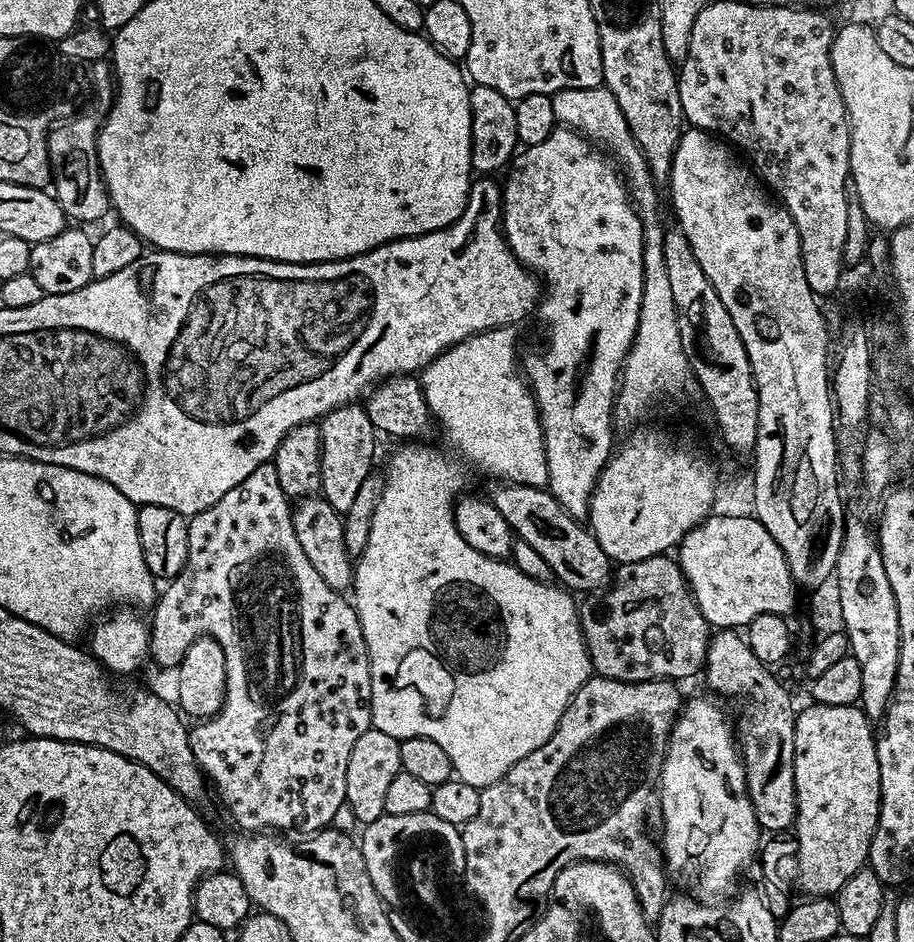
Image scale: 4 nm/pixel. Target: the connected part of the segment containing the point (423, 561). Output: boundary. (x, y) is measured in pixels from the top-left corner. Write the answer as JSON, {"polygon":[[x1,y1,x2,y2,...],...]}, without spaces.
{"polygon":[[404,442,399,447,388,460,382,498,370,522,370,538,366,542,366,550,354,564,354,607,362,622,372,675,372,727,399,741,406,738,430,738,438,742,438,746,442,746,442,750,446,750,446,755,450,757,453,773,458,779,482,789,498,782,498,778,502,778,510,766,526,758,526,754,538,750,538,746,552,737,570,698,574,698,576,691,593,675,592,663,580,629,578,604,571,591,552,582,543,584,534,578,526,578,526,574,522,574,522,570,518,570,508,560,495,560,470,547,462,534,458,534,456,513,452,509,461,495,460,487,464,484,459,466,451,464,438,449,427,448,424,442]]}

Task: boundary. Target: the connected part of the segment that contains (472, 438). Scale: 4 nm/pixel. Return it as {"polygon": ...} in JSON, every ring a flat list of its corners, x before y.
{"polygon":[[511,327,491,328,488,332,479,332,477,336,467,336,462,342,458,342,454,346,450,346,441,356,435,356,433,360,419,373,418,379,424,397,428,403,429,410,432,411,432,419,444,431,444,436,473,464,476,468,481,468,486,475,492,476,488,478,499,478,504,482,513,484,525,484,526,486,534,486,535,488,543,488,548,483,548,475,546,474,546,454,544,453,544,435,542,434,542,426,540,425,540,415,536,409,536,400,532,396,532,390,528,387,523,375,518,371,518,352,516,356,516,336]]}

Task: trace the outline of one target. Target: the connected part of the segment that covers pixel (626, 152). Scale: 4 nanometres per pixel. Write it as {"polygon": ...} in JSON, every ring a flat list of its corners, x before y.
{"polygon":[[601,86,599,88,564,88,560,92,551,93,551,97,554,102,554,118,557,125,581,132,597,146,603,146,605,149,612,148,611,155,618,161,626,177,632,203,639,209,640,219,644,221,645,249,659,254,662,250,666,228,665,225,662,226,656,221,656,191,658,188,646,166,640,147,636,145,636,139,630,134,630,126,626,124,626,118,622,116,622,110,618,107,614,94,610,94,608,88]]}

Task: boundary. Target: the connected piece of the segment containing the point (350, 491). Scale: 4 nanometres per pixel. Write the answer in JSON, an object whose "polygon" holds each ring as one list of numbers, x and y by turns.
{"polygon":[[349,402,321,416,319,421,322,450,320,451,320,490,334,510,341,514,350,510,362,482,373,475,372,463,376,460,378,433,370,422,366,410,359,403]]}

